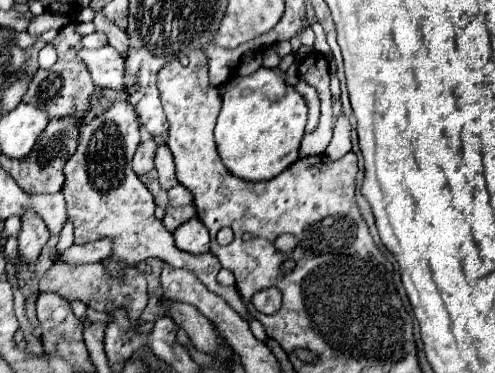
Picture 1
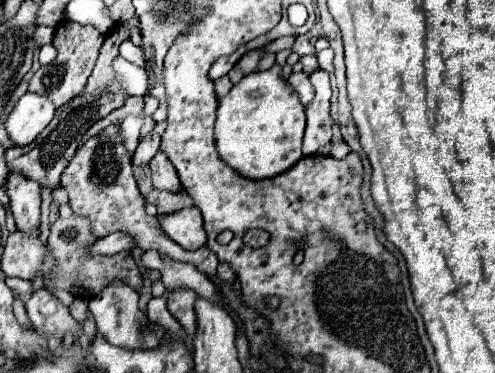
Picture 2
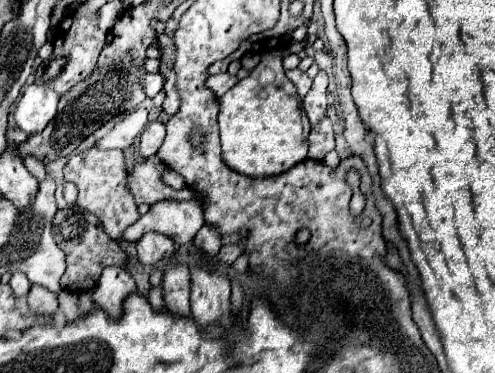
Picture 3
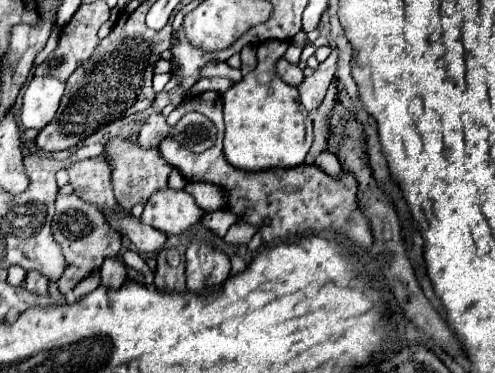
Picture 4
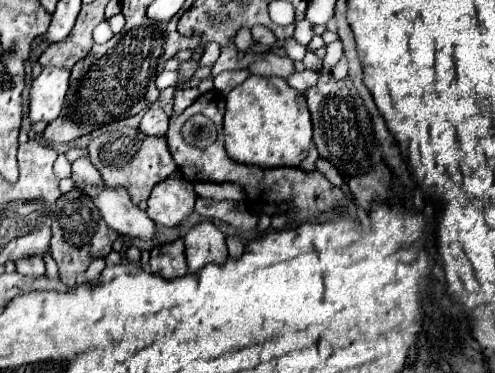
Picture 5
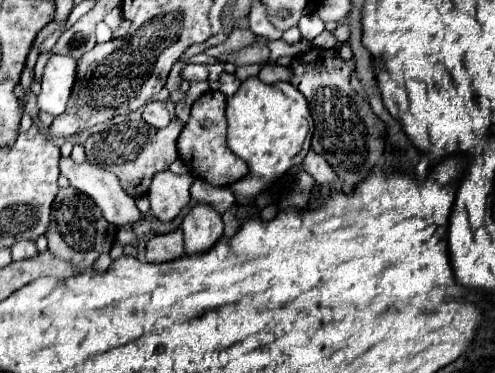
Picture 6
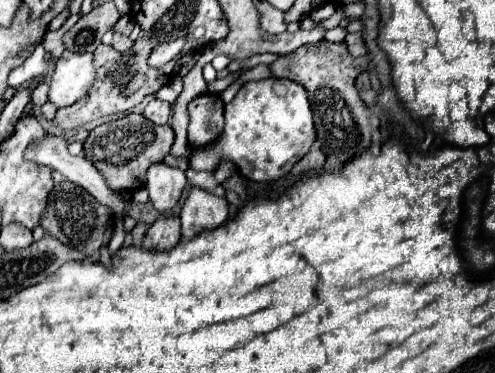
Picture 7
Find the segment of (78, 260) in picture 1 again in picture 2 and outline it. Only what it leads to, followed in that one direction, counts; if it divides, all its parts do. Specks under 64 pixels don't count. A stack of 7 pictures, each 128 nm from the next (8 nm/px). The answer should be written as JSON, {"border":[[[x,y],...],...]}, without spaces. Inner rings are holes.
{"border":[[[114,232],[114,234],[106,236],[106,238],[98,238],[92,244],[90,252],[92,254],[106,254],[106,256],[110,256],[110,254],[116,254],[116,252],[122,252],[122,250],[132,250],[132,248],[134,248],[134,238],[130,234]]]}

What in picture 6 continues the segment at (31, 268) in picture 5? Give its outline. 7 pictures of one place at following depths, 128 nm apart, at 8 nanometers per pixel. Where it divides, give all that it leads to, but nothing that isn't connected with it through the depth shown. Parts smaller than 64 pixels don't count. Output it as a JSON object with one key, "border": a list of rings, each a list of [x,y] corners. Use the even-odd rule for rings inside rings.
{"border":[[[18,240],[18,244],[12,244],[12,260],[24,260],[28,256],[36,256],[36,244],[32,240]]]}

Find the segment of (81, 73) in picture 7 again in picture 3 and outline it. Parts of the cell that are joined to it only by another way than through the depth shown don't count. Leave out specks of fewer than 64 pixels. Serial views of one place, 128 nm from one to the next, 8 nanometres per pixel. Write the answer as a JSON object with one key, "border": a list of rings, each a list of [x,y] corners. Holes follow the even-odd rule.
{"border":[[[30,84],[16,104],[14,120],[26,134],[36,134],[46,128],[46,124],[56,116],[58,94],[52,88]]]}

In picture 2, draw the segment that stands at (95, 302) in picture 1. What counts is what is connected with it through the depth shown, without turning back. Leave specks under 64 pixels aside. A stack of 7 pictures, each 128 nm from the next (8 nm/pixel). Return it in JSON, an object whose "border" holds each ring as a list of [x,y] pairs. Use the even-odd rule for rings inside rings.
{"border":[[[72,214],[70,218],[58,218],[50,226],[48,242],[50,242],[52,254],[56,256],[56,262],[58,262],[58,266],[52,274],[52,284],[72,292],[74,296],[88,300],[88,298],[96,296],[102,288],[106,288],[108,282],[112,282],[116,278],[126,282],[134,290],[138,290],[142,286],[140,270],[138,270],[134,258],[130,256],[130,252],[118,252],[114,256],[90,256],[90,246],[96,242],[96,236],[92,234],[90,220],[86,220],[86,216]]]}

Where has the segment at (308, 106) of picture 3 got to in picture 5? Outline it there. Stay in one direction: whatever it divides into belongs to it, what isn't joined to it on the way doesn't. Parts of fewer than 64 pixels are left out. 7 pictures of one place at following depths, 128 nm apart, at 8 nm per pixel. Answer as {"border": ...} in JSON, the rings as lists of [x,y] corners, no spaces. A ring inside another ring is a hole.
{"border":[[[336,40],[336,42],[332,42],[332,44],[326,46],[326,60],[324,60],[322,72],[330,72],[340,58],[342,58],[342,42]],[[304,70],[304,72],[294,72],[292,76],[288,76],[288,78],[286,78],[286,82],[288,82],[292,88],[296,88],[296,90],[306,92],[306,88],[310,88],[312,84],[316,84],[318,76],[320,76],[320,72]]]}

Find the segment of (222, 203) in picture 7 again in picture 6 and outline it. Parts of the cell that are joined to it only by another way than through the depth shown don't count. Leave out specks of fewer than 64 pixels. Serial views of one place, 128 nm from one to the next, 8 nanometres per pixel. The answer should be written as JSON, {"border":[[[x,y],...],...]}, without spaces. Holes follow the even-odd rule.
{"border":[[[198,202],[182,220],[184,230],[184,250],[186,254],[206,252],[216,244],[224,232],[222,216],[212,204]]]}

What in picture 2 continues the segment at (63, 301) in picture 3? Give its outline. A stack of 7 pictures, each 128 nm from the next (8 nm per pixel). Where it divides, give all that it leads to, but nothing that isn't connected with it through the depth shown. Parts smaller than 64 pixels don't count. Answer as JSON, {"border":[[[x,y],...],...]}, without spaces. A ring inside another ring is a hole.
{"border":[[[74,298],[74,302],[70,304],[70,314],[78,322],[84,322],[86,310],[88,310],[88,300],[86,298]]]}

